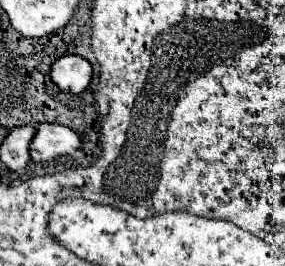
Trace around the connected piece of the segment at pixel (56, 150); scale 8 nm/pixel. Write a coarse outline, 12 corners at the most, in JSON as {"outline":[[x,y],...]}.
{"outline":[[38,123],[30,155],[52,161],[82,147],[70,127]]}

